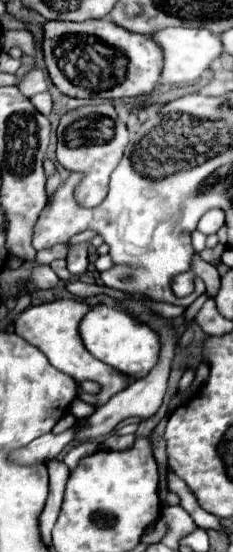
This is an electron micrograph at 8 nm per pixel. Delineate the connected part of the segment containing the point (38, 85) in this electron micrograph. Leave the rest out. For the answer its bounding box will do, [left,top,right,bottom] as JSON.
[19,70,47,98]

